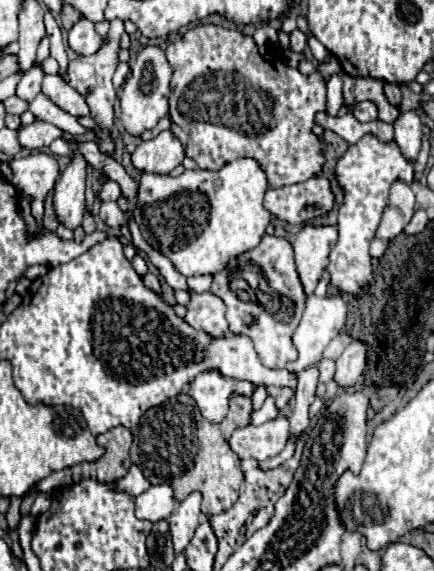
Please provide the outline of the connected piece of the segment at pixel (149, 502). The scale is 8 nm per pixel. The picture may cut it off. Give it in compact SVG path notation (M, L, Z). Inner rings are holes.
M152 485L148 491L140 493L136 497L136 517L146 519L146 521L162 521L168 519L170 513L176 507L176 499L172 493L172 487L164 485Z

